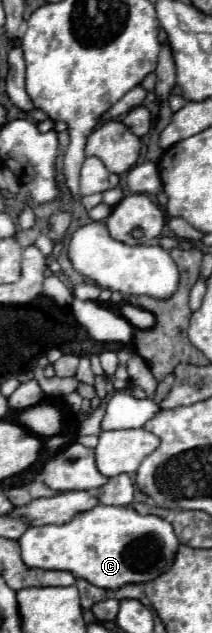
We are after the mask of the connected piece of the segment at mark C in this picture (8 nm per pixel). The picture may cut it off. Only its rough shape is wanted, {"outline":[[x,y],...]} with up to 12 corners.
{"outline":[[105,504],[19,538],[29,568],[107,590],[155,580],[167,520]]}

